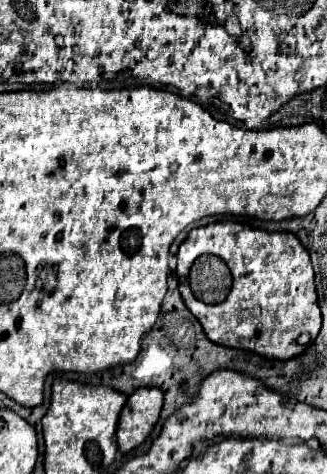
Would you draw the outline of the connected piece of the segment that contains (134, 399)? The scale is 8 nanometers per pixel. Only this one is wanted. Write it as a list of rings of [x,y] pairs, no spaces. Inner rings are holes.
[[[139,388],[129,396],[117,426],[117,444],[123,454],[129,454],[147,440],[159,420],[161,408],[163,392],[159,388]]]

